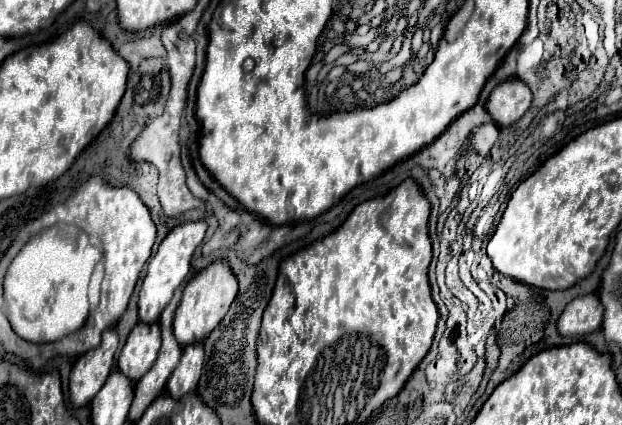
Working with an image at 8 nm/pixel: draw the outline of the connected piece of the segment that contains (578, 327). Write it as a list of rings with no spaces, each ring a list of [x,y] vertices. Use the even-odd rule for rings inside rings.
[[[585,294],[567,304],[559,318],[561,336],[579,336],[589,334],[601,328],[603,308],[601,300],[595,294]]]

